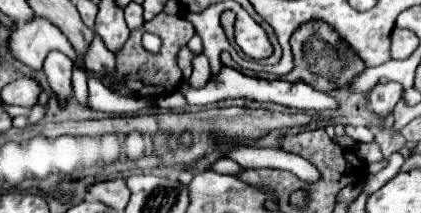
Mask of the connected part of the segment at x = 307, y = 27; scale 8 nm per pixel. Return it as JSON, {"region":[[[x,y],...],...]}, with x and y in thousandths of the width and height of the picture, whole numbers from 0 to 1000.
{"region":[[[729,103],[710,122],[710,141],[691,169],[691,216],[701,254],[701,319],[691,347],[672,357],[672,376],[682,385],[724,385],[753,423],[791,432],[800,413],[815,413],[815,394],[824,394],[867,319],[867,300],[838,254],[838,235],[824,225],[824,207],[810,197],[805,160],[772,103]]]}

